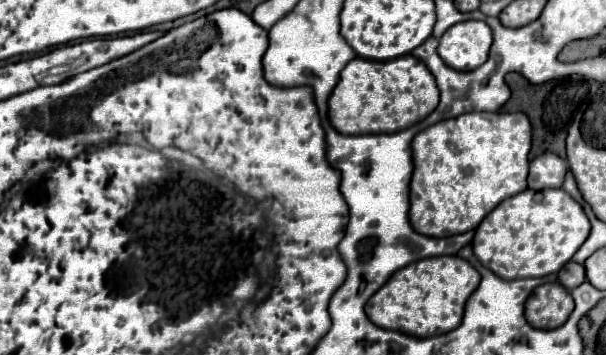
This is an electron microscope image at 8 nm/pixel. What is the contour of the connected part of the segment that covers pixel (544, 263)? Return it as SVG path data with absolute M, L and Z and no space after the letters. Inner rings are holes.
M526 189L506 201L502 201L492 213L484 217L484 221L478 225L472 247L474 255L486 265L490 271L494 271L502 279L526 279L526 277L544 277L550 273L558 273L580 249L580 245L590 235L590 221L578 201L574 201L564 189L544 189L544 191L532 191Z

